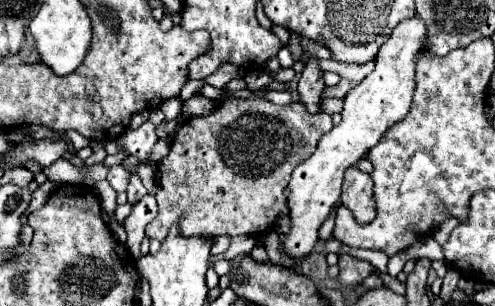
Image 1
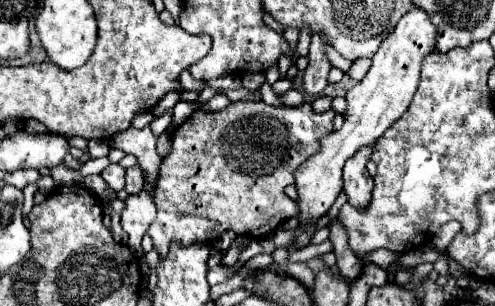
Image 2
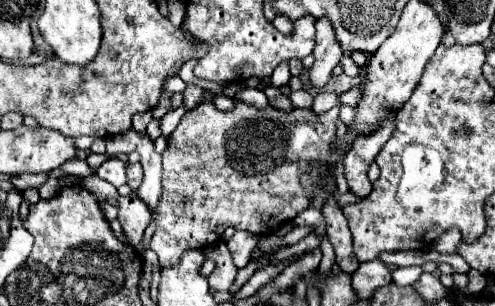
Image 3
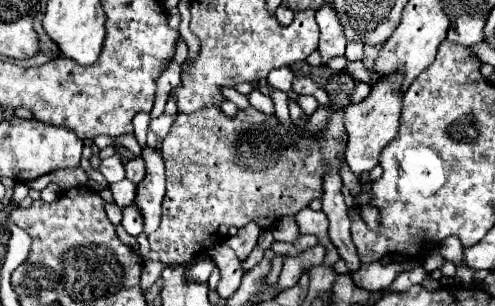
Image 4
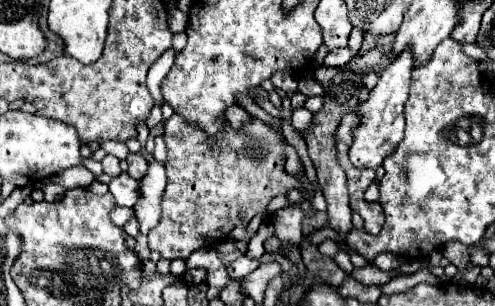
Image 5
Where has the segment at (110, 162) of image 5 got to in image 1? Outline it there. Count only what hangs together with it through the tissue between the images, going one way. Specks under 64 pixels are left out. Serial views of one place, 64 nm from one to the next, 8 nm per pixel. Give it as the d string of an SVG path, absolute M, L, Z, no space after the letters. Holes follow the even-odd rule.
M110 166L106 180L110 182L110 186L116 192L124 192L126 190L126 184L128 184L128 170L124 170L122 166Z

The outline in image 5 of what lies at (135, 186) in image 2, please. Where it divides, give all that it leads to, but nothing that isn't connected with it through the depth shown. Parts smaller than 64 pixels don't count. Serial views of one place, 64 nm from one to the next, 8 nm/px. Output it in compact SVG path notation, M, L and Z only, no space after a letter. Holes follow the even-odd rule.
M140 150L140 152L136 152L136 154L128 154L126 162L128 162L128 174L130 174L132 178L140 180L140 178L146 174L148 162L146 162L146 158L144 158L144 152L142 152L142 150Z

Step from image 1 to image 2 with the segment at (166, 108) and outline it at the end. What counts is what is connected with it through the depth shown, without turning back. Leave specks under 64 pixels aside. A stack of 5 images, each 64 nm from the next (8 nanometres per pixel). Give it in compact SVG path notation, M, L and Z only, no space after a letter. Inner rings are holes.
M168 110L164 116L160 116L160 118L154 118L152 122L150 122L150 128L152 128L152 132L154 132L154 136L160 136L168 126L170 126L170 118L172 118L172 112Z

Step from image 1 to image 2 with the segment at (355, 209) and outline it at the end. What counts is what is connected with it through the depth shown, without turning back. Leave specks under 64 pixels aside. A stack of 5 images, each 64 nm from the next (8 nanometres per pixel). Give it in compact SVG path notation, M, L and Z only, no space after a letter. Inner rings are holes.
M374 144L364 146L352 158L348 158L344 166L344 192L348 196L348 202L358 208L368 206L370 192L374 188L374 180L368 176L366 170L372 152L374 152Z

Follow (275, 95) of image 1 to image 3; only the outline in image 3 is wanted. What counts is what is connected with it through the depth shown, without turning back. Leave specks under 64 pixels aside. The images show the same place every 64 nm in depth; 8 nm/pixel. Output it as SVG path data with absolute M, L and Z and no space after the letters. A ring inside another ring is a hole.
M300 90L300 92L292 92L290 94L290 100L296 108L312 108L312 94L306 92L306 90Z

